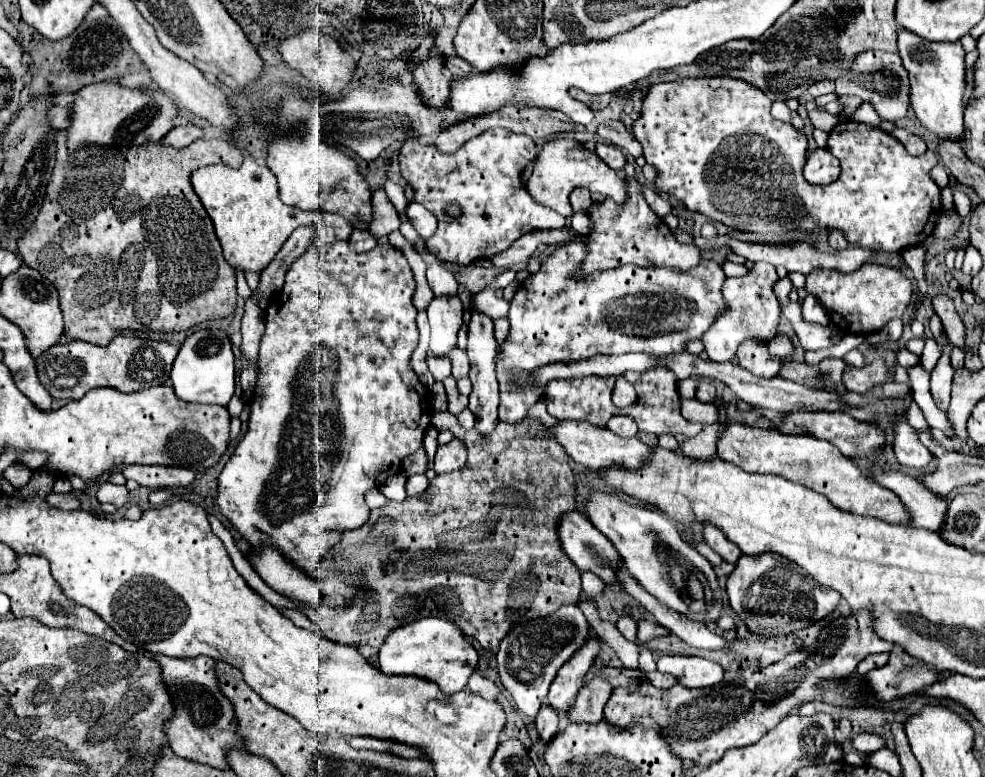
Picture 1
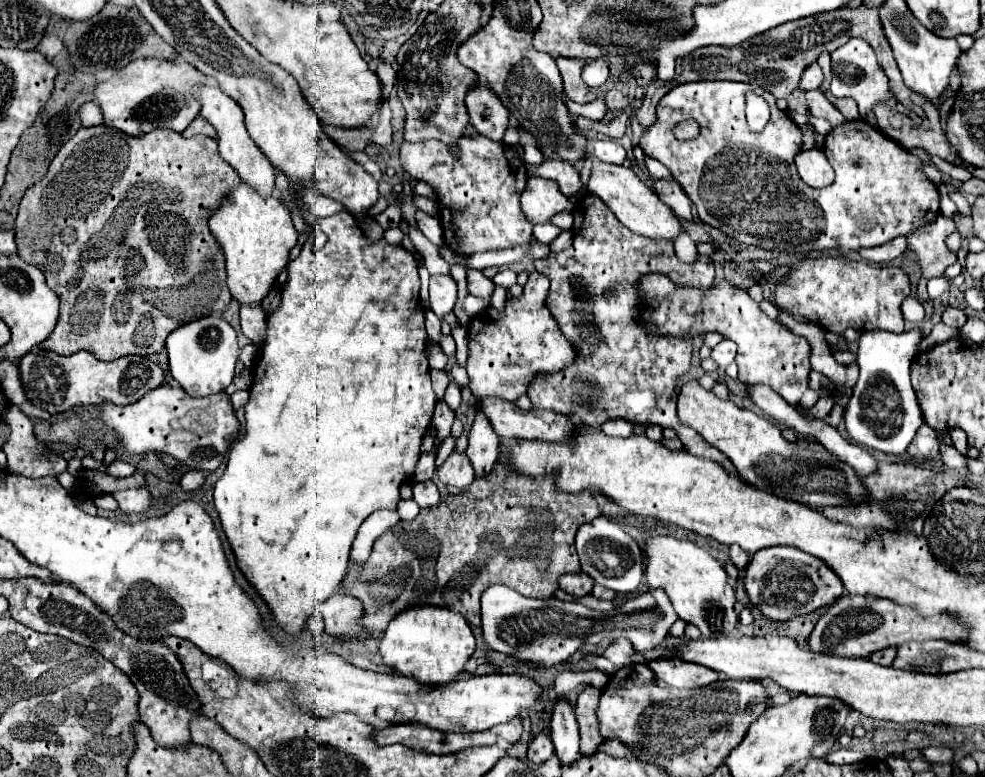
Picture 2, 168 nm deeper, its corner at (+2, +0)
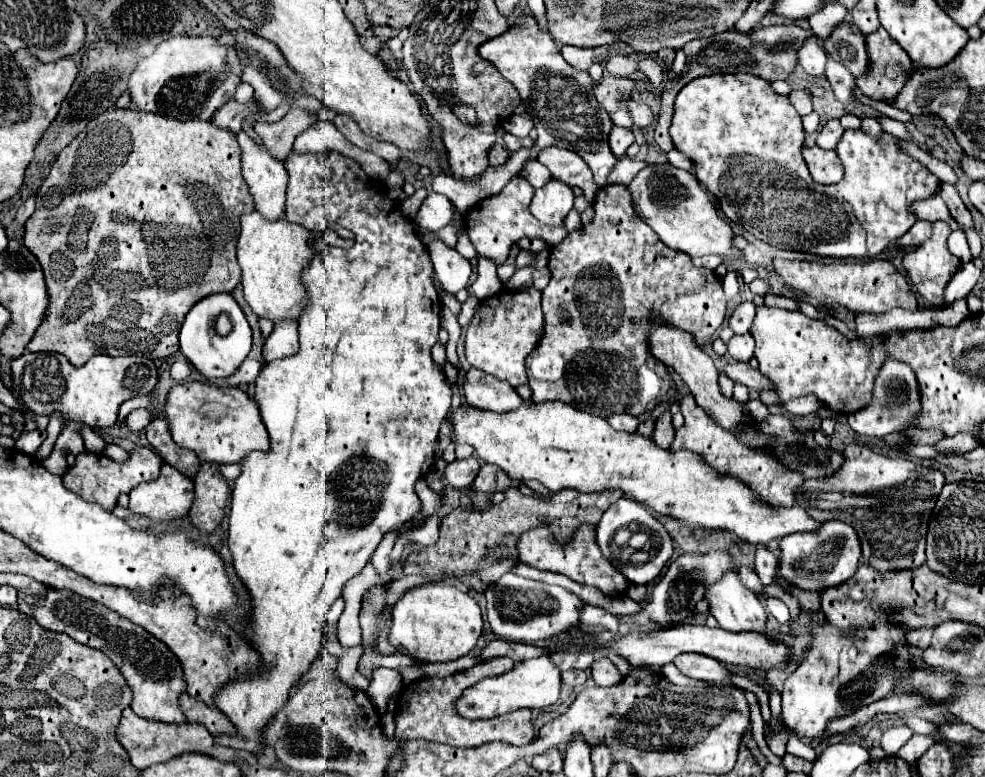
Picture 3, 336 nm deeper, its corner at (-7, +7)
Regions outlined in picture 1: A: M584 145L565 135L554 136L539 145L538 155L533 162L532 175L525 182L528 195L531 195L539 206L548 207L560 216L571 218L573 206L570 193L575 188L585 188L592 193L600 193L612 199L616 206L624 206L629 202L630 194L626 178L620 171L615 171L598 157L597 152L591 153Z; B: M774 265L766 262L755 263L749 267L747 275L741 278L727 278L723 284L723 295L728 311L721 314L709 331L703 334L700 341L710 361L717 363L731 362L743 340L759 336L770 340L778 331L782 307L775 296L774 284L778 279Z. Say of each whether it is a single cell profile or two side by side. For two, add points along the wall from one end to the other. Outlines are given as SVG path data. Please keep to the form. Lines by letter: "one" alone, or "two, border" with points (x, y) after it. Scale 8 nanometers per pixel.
A: one
B: one

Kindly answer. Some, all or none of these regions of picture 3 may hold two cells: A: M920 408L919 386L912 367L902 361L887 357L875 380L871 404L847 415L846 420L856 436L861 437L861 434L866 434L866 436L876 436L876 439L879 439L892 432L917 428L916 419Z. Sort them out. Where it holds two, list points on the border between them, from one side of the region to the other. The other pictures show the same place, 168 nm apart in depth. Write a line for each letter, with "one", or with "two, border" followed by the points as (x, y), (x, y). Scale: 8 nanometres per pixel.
A: one

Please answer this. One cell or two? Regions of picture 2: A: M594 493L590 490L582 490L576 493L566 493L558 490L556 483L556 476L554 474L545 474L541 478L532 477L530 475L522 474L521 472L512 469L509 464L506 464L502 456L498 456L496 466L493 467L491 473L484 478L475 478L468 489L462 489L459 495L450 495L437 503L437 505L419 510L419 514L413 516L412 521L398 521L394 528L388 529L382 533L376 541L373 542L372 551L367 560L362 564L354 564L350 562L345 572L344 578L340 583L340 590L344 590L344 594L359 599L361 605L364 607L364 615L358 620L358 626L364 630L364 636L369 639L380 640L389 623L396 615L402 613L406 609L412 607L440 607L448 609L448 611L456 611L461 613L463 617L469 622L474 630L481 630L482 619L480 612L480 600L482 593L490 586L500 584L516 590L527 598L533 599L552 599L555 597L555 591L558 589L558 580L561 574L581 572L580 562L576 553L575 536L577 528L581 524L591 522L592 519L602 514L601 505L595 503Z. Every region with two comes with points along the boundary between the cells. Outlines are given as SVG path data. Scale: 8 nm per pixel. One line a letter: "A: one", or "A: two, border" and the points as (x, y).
A: one

